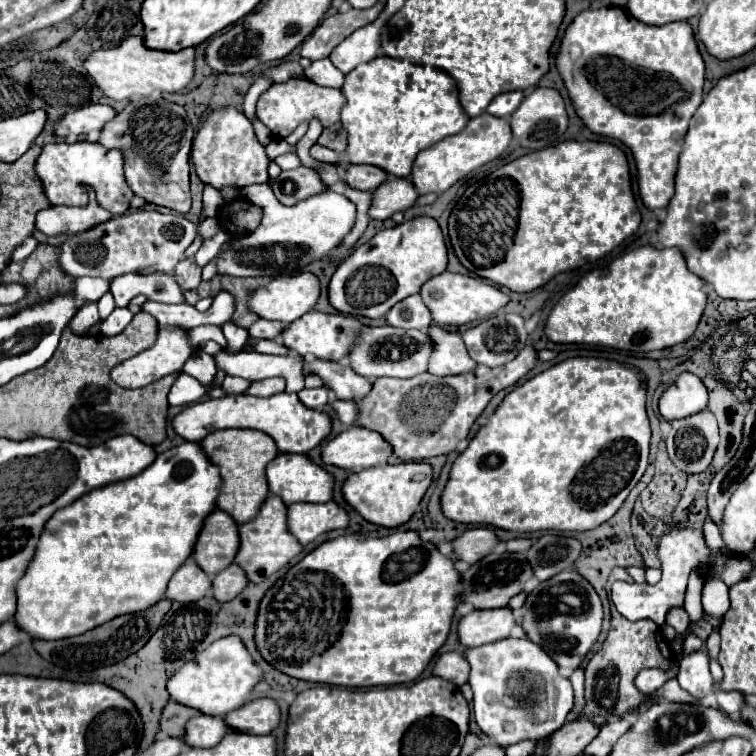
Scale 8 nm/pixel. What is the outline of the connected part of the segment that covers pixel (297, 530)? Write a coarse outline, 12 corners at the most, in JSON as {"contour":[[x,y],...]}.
{"contour":[[334,501],[288,507],[288,529],[302,545],[344,529],[350,515]]}

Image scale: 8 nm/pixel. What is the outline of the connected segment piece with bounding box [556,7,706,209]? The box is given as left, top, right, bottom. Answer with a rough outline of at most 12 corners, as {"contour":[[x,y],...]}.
{"contour":[[582,11],[556,67],[584,125],[672,199],[702,103],[688,21]]}

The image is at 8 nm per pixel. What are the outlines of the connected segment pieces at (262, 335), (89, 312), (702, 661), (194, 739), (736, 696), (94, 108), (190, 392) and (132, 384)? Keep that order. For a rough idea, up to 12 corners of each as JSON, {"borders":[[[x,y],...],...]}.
{"borders":[[[258,319],[248,335],[254,339],[280,339],[284,323]],[[96,303],[80,309],[74,329],[86,335],[98,321]],[[708,655],[680,661],[678,683],[694,699],[712,691]],[[198,715],[186,723],[184,741],[214,747],[230,731],[222,717]],[[716,693],[718,707],[726,713],[740,713],[746,705],[742,693]],[[88,105],[68,113],[54,127],[60,137],[100,131],[116,111]],[[180,373],[168,393],[170,405],[188,405],[210,389]],[[160,327],[154,347],[112,367],[126,389],[182,371],[194,353],[184,329]]]}

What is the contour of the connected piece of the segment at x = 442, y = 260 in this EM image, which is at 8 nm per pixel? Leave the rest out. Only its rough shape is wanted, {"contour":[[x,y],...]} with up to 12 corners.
{"contour":[[432,217],[376,233],[332,275],[340,313],[384,317],[446,269]]}

